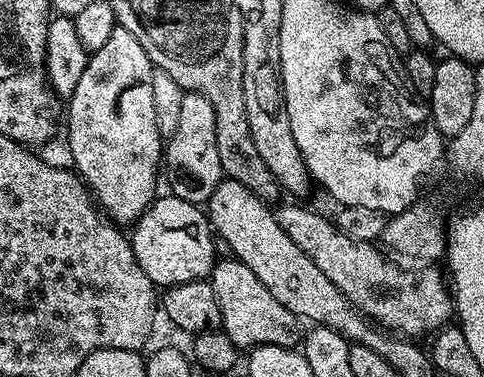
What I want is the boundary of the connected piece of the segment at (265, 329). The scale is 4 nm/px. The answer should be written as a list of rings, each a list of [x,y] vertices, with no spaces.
[[[226,256],[223,262],[221,259],[215,265],[214,272],[208,280],[220,304],[220,329],[228,336],[228,340],[232,340],[234,346],[253,348],[276,344],[293,347],[299,341],[299,319],[288,308],[284,308],[284,304],[280,304],[280,300],[276,300],[276,296],[272,296],[268,288],[264,288],[264,283],[258,279],[256,272],[252,272],[252,268],[248,268],[248,264]]]

